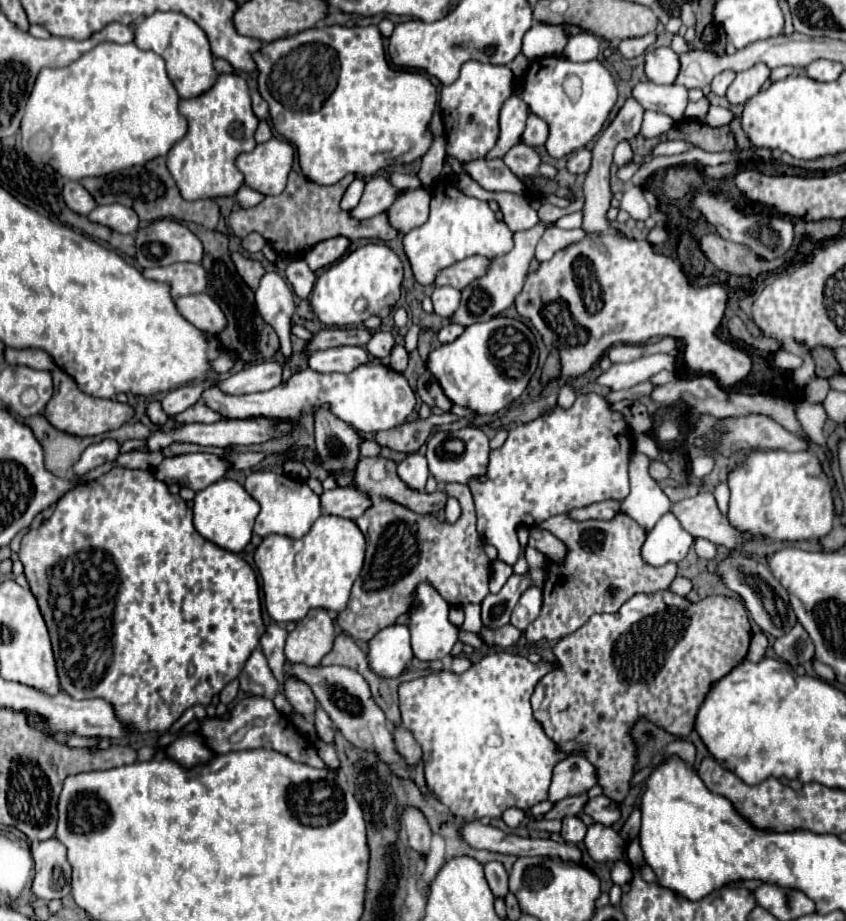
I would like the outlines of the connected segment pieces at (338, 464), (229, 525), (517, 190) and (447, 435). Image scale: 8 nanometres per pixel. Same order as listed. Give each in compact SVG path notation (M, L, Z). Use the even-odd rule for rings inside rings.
M329 405L315 411L315 451L321 467L331 473L341 487L351 487L351 469L359 459L359 433L335 417Z
M219 479L215 485L209 485L207 489L199 491L193 503L193 523L203 539L231 553L241 553L247 547L247 543L251 541L259 505L255 505L255 499L237 481Z
M477 159L465 163L463 167L487 191L509 191L515 195L525 195L523 181L513 175L501 159Z
M465 427L465 429L459 429L459 431L437 431L429 441L427 441L427 463L429 463L429 471L433 473L435 481L445 485L445 483L467 483L471 477L481 477L483 481L483 473L487 469L487 459L489 459L489 439L487 435L481 431L481 429L471 429L471 427Z

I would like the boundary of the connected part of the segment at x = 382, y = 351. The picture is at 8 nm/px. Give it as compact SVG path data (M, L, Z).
M375 331L371 341L367 343L367 351L377 357L377 359L387 359L391 349L395 345L395 339L393 339L393 333L389 331Z

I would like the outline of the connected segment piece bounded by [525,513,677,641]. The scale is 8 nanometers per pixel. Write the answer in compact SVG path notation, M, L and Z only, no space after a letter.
M617 513L609 521L571 521L567 515L555 515L541 523L567 545L565 563L549 563L549 575L543 587L541 615L525 629L529 641L557 641L577 631L589 621L591 613L615 613L635 593L653 593L669 589L675 579L677 565L651 567L639 557L645 529L625 513Z

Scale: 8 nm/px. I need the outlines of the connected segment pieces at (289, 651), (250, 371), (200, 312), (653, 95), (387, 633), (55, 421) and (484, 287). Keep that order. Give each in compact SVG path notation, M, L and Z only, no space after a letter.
M311 609L305 619L289 633L285 645L285 657L289 663L303 663L315 667L323 655L331 651L335 639L333 619L327 609Z
M277 361L249 365L237 373L231 373L229 377L221 379L219 387L231 395L269 391L281 383L281 373L283 373L283 367Z
M205 293L177 297L175 305L177 305L177 311L191 325L195 325L201 331L219 333L227 325L225 317L223 317L223 311L219 309L219 305L209 295L205 295Z
M647 81L647 83L635 85L633 97L645 109L665 113L673 121L679 121L687 107L687 89L681 85L655 85Z
M389 625L367 641L369 669L379 677L395 679L403 675L413 661L409 643L409 629L405 625Z
M61 369L53 371L53 383L55 383L55 393L45 407L45 417L59 431L65 431L65 433L71 433L71 435L81 435L81 437L101 435L101 433L107 433L111 429L119 429L123 423L131 421L131 417L135 415L135 409L129 403L99 399L99 397L91 397L91 395L83 393L77 387L75 379L69 377L67 373L63 373Z
M539 223L539 225L535 225L529 231L513 233L515 247L507 255L501 255L501 257L491 259L491 267L487 269L487 273L481 279L473 281L471 285L467 285L463 289L461 307L451 317L453 323L459 323L459 325L467 327L467 325L473 325L473 323L479 323L479 321L489 321L491 317L497 317L501 311L505 311L509 305L513 305L515 295L523 289L523 281L525 281L529 263L531 263L531 259L535 255L535 247L537 247L543 231L545 231L545 227Z

